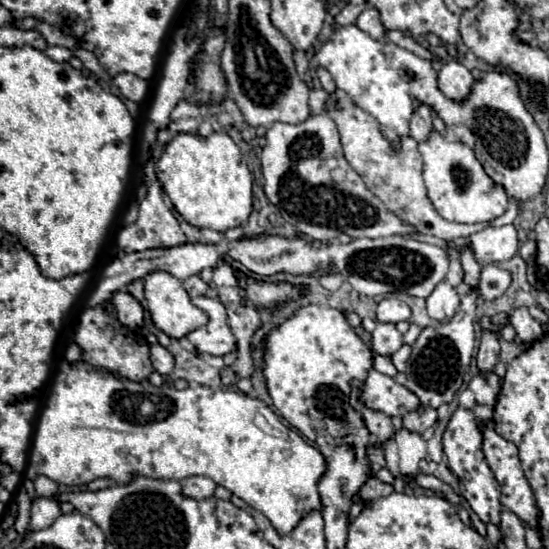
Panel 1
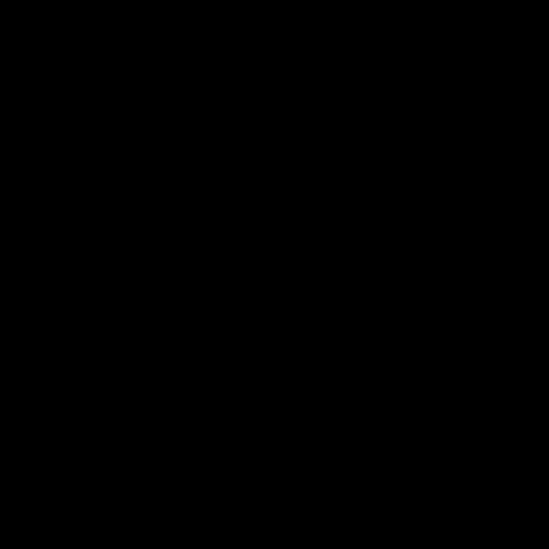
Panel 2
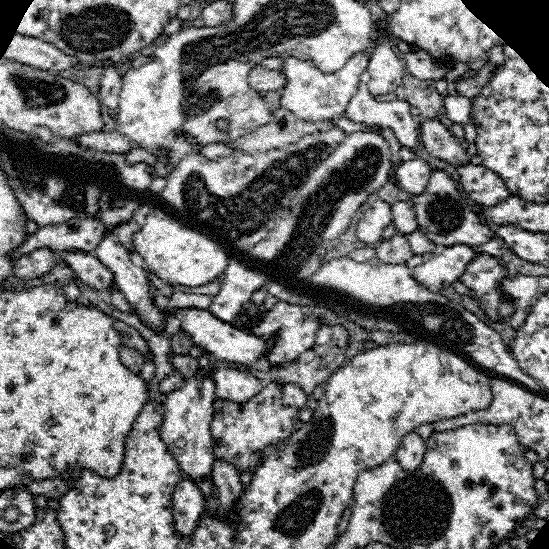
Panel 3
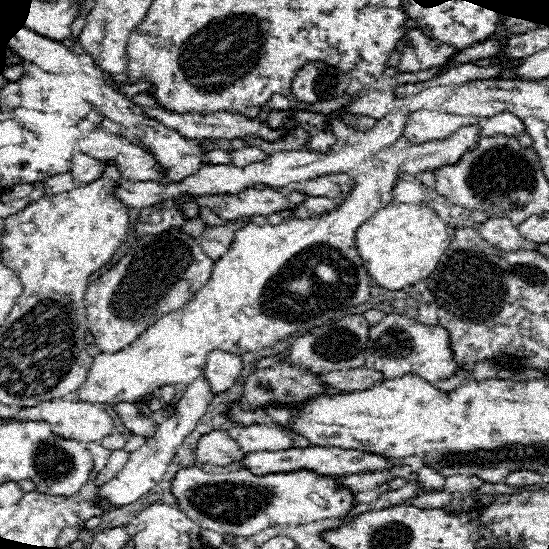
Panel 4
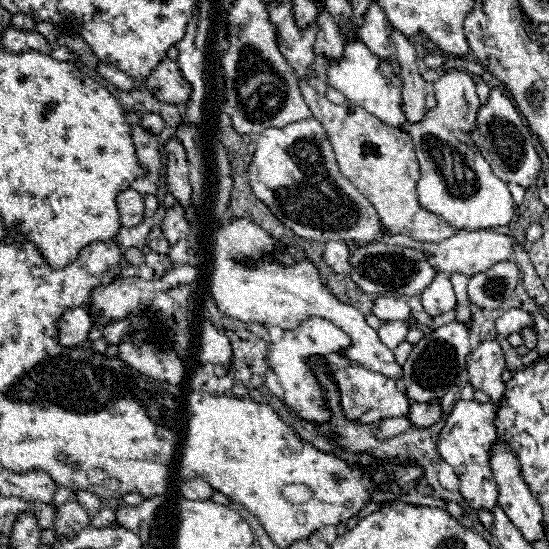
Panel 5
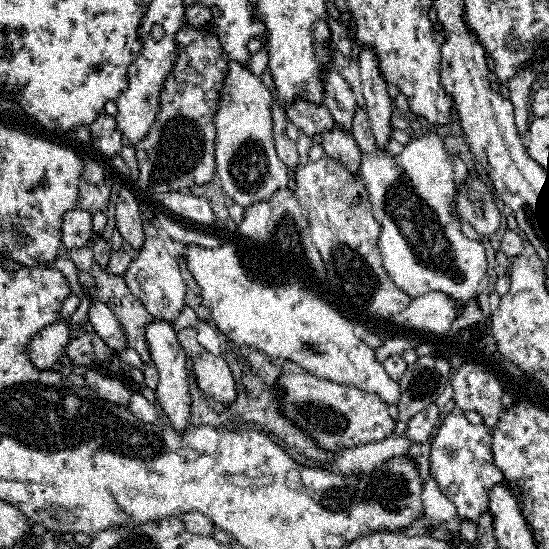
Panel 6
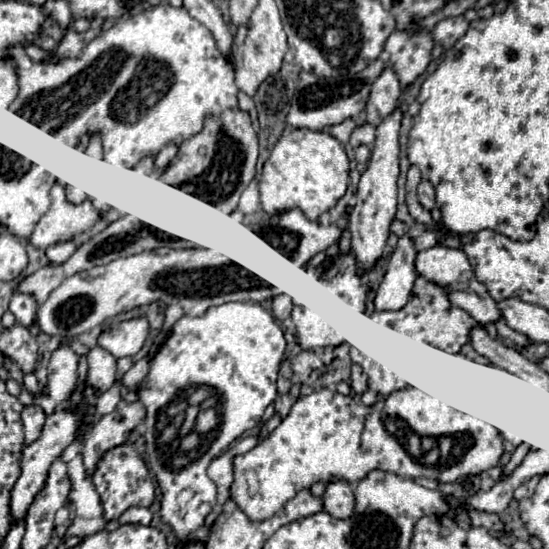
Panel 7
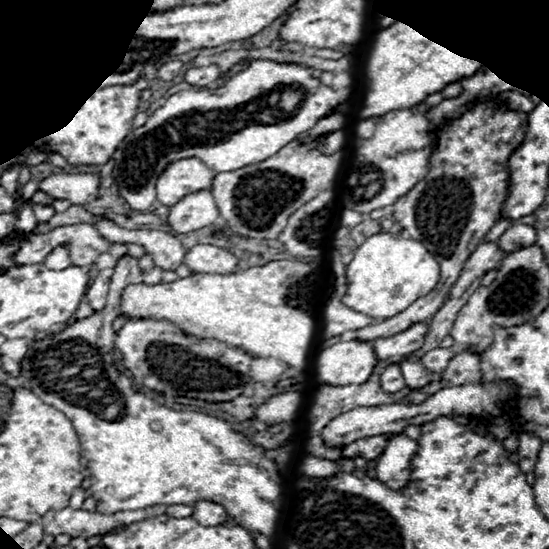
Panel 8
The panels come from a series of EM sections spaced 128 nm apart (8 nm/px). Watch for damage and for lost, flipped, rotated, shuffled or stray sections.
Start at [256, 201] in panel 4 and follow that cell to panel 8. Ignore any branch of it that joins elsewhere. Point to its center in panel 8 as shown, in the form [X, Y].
[347, 362]

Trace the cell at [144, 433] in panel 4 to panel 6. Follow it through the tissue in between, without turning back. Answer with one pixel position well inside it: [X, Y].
[420, 427]

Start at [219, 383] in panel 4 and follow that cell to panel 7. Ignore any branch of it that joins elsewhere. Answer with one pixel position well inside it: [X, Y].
[124, 340]

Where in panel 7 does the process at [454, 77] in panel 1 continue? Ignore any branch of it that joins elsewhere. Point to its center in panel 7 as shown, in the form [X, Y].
[70, 47]

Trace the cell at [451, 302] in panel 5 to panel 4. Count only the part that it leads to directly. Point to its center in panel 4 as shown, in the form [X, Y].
[266, 437]

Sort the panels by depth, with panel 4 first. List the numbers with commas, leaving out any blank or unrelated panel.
4, 8, 6, 5, 1, 3, 7

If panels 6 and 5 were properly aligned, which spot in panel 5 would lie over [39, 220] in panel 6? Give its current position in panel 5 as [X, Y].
[86, 193]

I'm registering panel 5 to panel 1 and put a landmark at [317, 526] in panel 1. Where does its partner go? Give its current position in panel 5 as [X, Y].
[314, 528]

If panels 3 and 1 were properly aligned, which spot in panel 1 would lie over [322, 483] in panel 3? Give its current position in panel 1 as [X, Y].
[110, 436]

